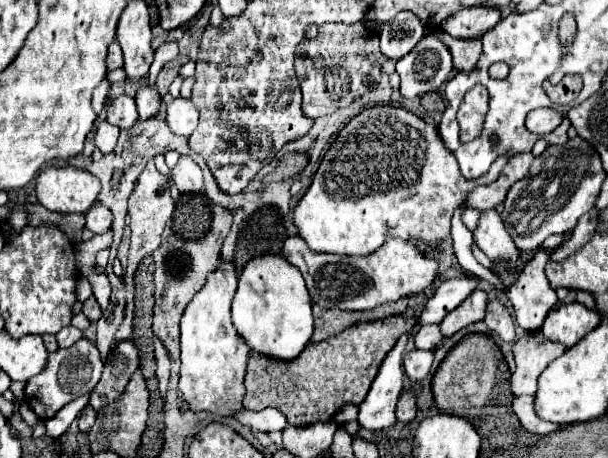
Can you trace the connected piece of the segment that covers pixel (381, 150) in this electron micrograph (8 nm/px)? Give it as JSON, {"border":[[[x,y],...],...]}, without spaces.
{"border":[[[373,106],[359,112],[339,132],[337,140],[327,150],[319,170],[313,176],[311,186],[293,210],[293,222],[299,236],[307,242],[313,252],[329,252],[339,256],[367,256],[375,252],[385,240],[423,240],[433,246],[449,236],[451,216],[463,198],[479,184],[491,184],[497,180],[503,166],[511,156],[499,156],[491,170],[479,180],[467,180],[457,164],[455,154],[447,150],[435,124],[425,122],[405,108],[395,106]]]}

